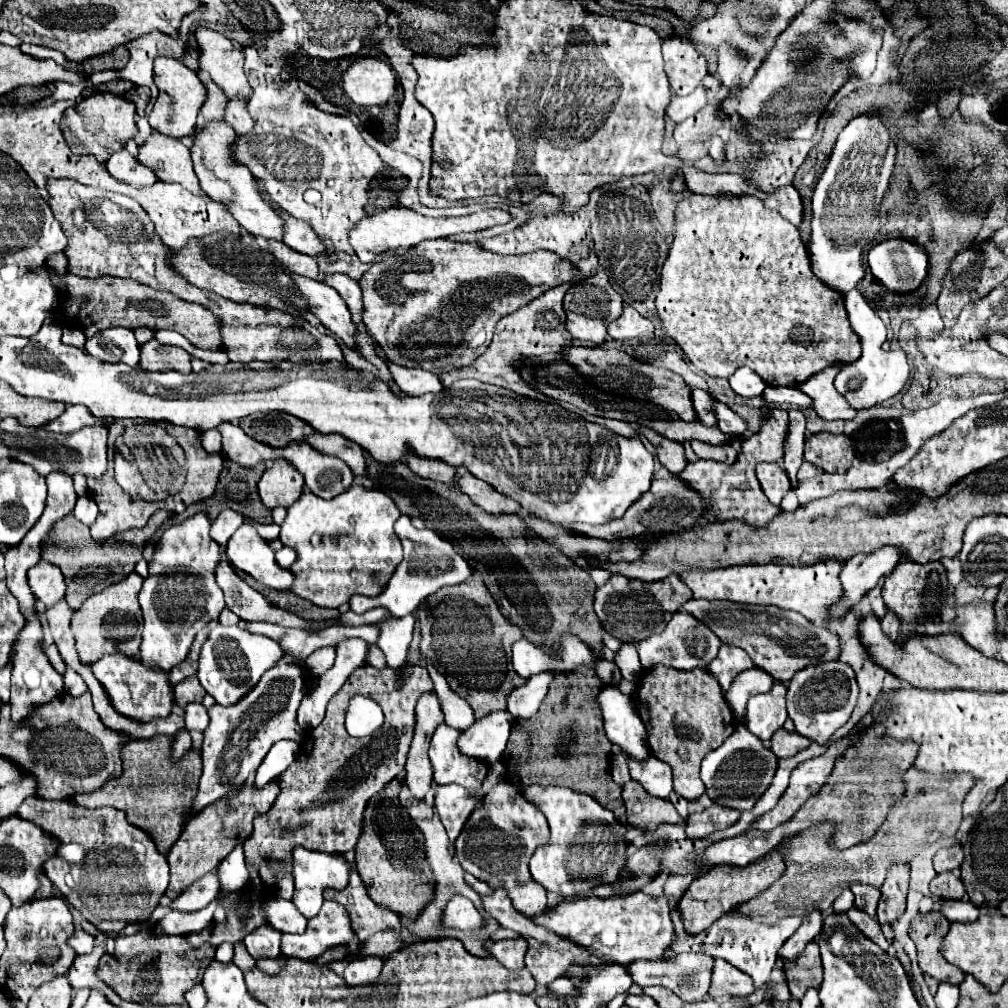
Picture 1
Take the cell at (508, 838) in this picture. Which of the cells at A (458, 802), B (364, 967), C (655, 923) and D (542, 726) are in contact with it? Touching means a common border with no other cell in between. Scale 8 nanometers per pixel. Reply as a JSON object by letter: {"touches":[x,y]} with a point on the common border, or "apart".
{"A":{"touches":[469,817]},"B":"apart","C":{"touches":[539,914]},"D":{"touches":[514,786]}}

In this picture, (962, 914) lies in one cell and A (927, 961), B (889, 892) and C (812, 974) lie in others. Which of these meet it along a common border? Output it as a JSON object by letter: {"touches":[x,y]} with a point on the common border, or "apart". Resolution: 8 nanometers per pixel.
{"A":{"touches":[943,913]},"B":"apart","C":"apart"}

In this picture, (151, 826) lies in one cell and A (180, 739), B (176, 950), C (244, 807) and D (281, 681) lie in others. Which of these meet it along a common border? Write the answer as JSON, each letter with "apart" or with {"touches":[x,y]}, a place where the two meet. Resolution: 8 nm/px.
{"A":{"touches":[171,752]},"B":"apart","C":{"touches":[180,832]},"D":{"touches":[197,783]}}

